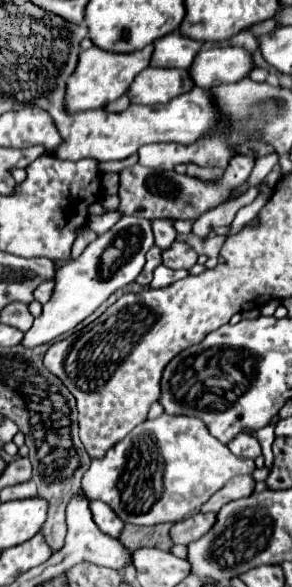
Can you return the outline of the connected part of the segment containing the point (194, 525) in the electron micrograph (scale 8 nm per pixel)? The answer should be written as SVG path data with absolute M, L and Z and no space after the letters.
M197 513L185 521L175 523L169 529L169 539L171 539L171 543L187 545L189 541L201 537L201 533L205 533L205 529L209 529L209 525L213 525L213 513Z

